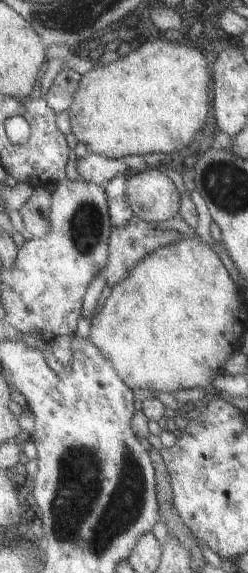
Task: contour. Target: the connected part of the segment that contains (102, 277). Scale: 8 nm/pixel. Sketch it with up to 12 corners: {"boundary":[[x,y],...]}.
{"boundary":[[132,216],[112,227],[107,263],[88,285],[82,315],[91,320],[105,286],[113,287],[137,262],[174,243],[161,230]]}

